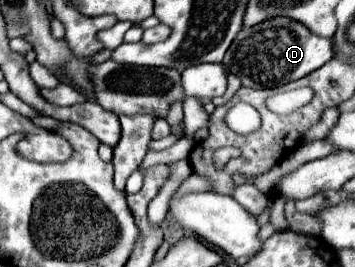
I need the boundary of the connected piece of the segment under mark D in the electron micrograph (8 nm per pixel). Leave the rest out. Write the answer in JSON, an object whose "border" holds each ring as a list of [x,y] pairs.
{"border":[[[276,17],[260,25],[242,29],[232,41],[230,49],[226,51],[222,63],[226,69],[230,69],[230,73],[240,77],[244,87],[272,89],[306,77],[308,73],[328,63],[332,57],[334,51],[330,39],[316,37],[296,21],[288,21],[286,17]]]}

